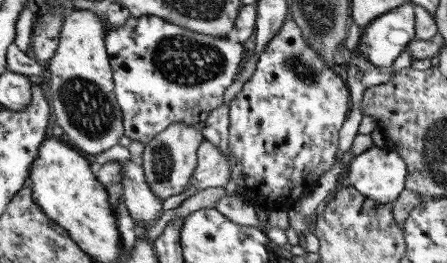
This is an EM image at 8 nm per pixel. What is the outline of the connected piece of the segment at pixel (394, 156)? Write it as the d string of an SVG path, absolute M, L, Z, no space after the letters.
M373 146L353 157L347 180L358 193L384 205L395 201L405 189L406 175L405 164L397 153Z

